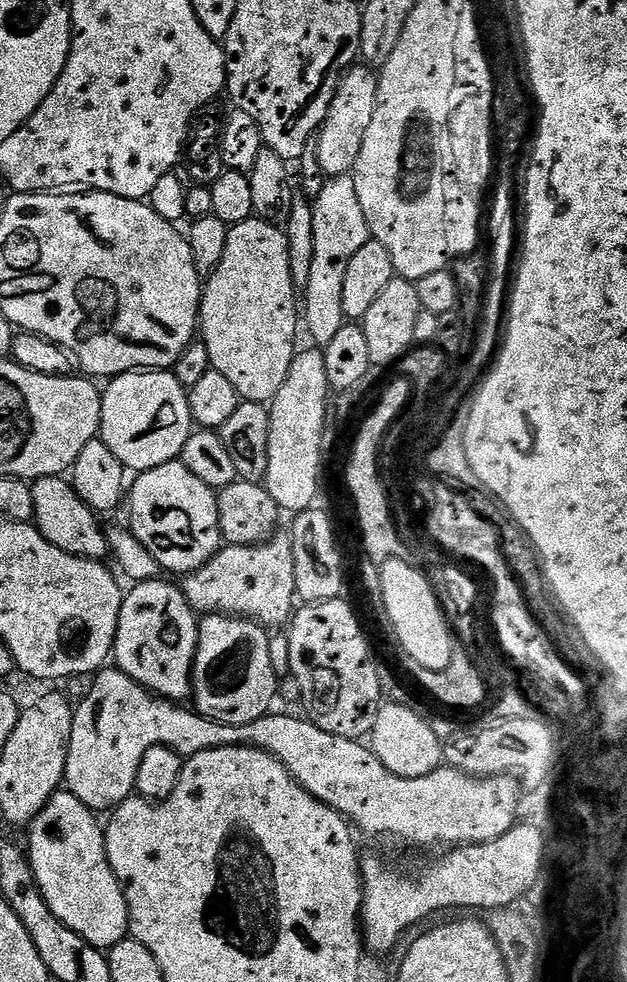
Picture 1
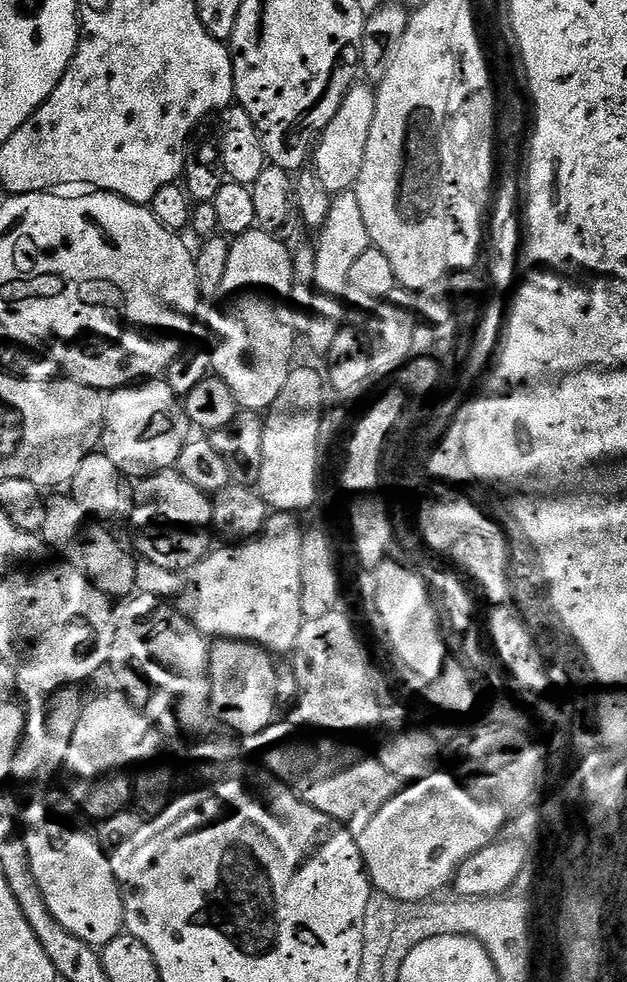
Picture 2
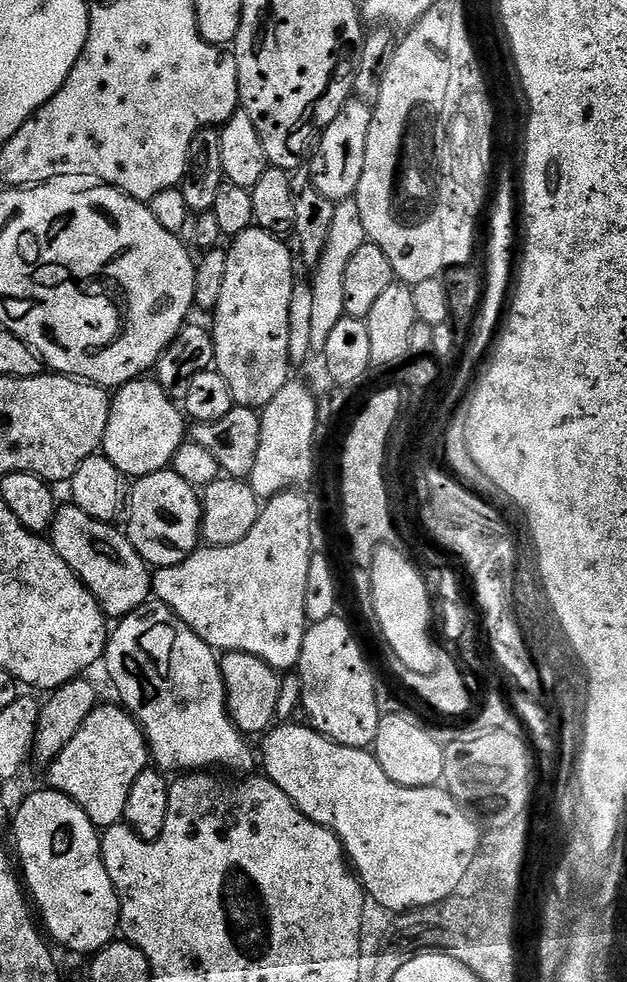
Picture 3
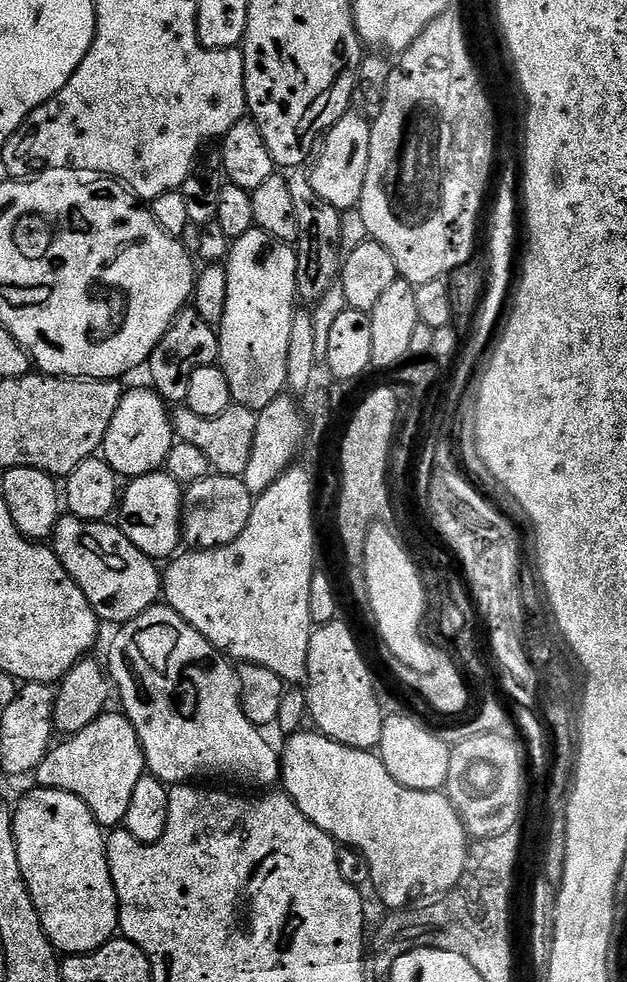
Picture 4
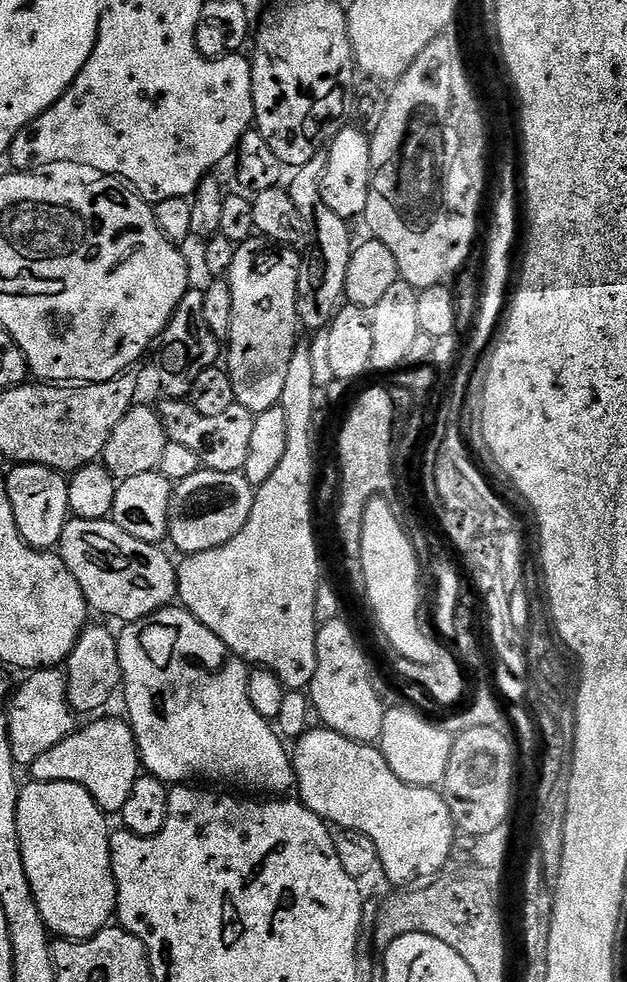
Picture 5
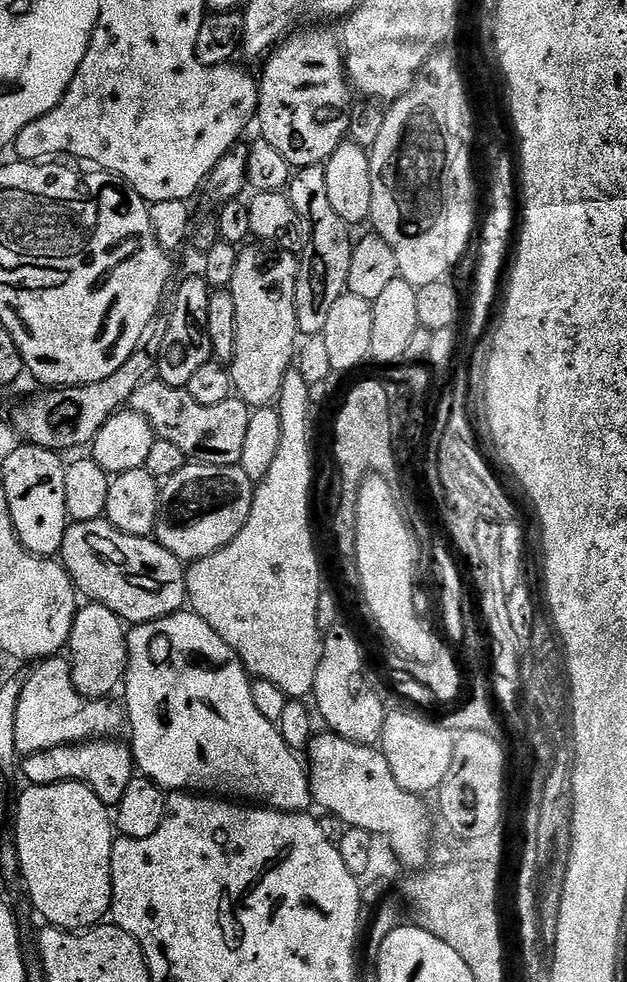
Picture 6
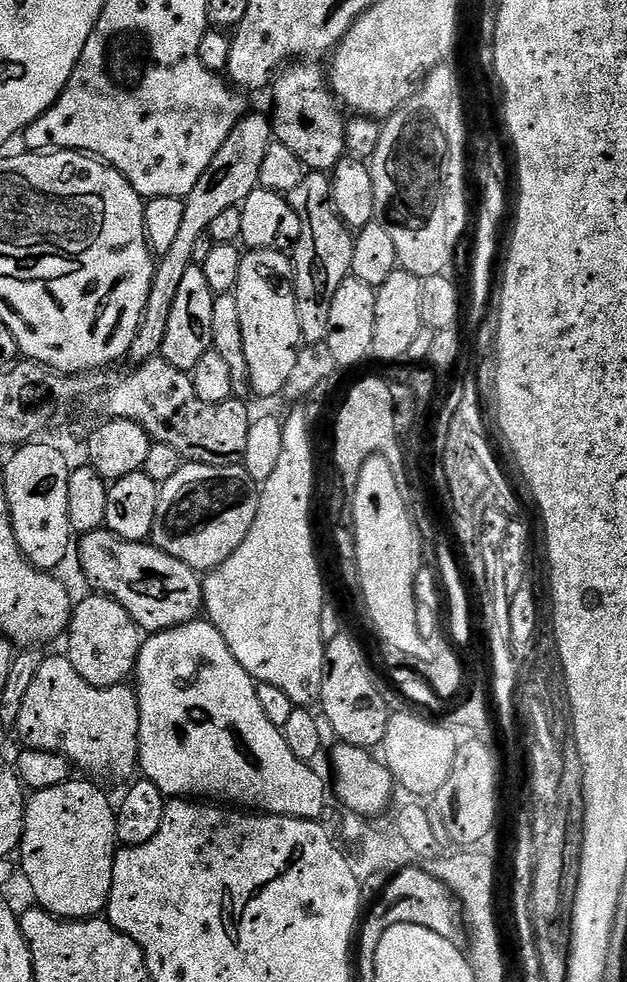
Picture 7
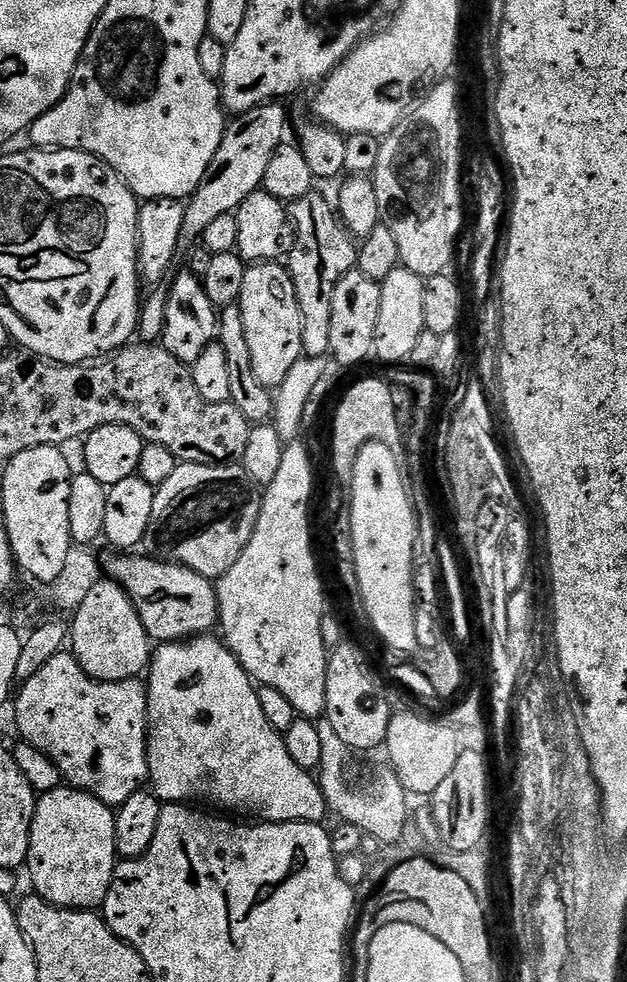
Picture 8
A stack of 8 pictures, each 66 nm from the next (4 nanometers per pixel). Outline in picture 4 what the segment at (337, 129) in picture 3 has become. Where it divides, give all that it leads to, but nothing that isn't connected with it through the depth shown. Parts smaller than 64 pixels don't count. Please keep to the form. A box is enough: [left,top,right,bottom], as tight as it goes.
[310,114,372,210]

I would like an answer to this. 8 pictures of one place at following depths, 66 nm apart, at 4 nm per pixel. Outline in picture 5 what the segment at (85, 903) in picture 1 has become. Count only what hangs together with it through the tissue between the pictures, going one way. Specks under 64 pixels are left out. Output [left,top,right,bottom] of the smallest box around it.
[18,782,116,940]

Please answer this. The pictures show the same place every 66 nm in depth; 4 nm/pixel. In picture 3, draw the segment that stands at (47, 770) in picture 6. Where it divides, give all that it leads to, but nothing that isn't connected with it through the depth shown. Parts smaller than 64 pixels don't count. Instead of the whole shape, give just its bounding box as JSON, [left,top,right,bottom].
[47,703,150,830]

